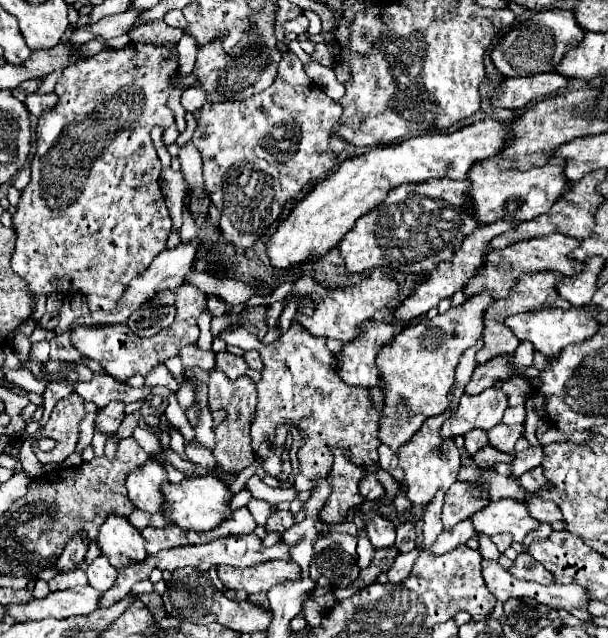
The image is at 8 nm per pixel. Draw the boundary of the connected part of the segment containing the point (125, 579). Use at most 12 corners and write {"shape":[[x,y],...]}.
{"shape":[[158,558],[147,559],[118,571],[117,583],[103,595],[109,607],[131,593],[132,586],[148,580]]}

